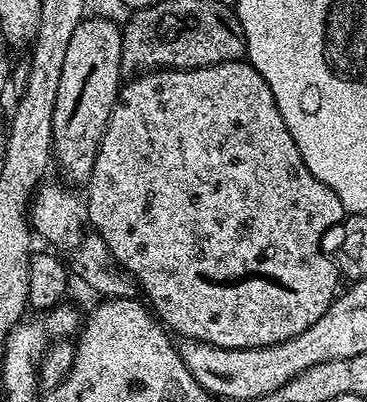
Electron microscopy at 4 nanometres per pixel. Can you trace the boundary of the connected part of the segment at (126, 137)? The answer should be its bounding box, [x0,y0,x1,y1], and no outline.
[87,61,347,349]

